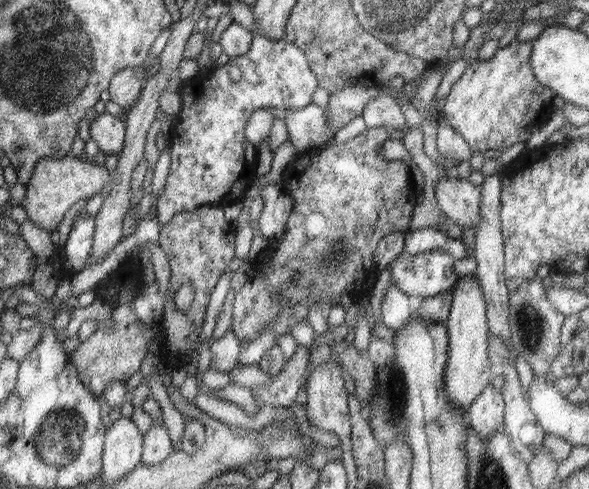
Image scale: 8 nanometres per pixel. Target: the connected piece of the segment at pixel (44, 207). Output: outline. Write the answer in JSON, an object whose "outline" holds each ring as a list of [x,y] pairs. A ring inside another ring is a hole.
{"outline":[[[64,156],[60,160],[42,158],[26,184],[25,198],[20,206],[26,209],[28,220],[40,228],[55,233],[70,207],[80,200],[89,200],[111,181],[112,171],[78,156]]]}

